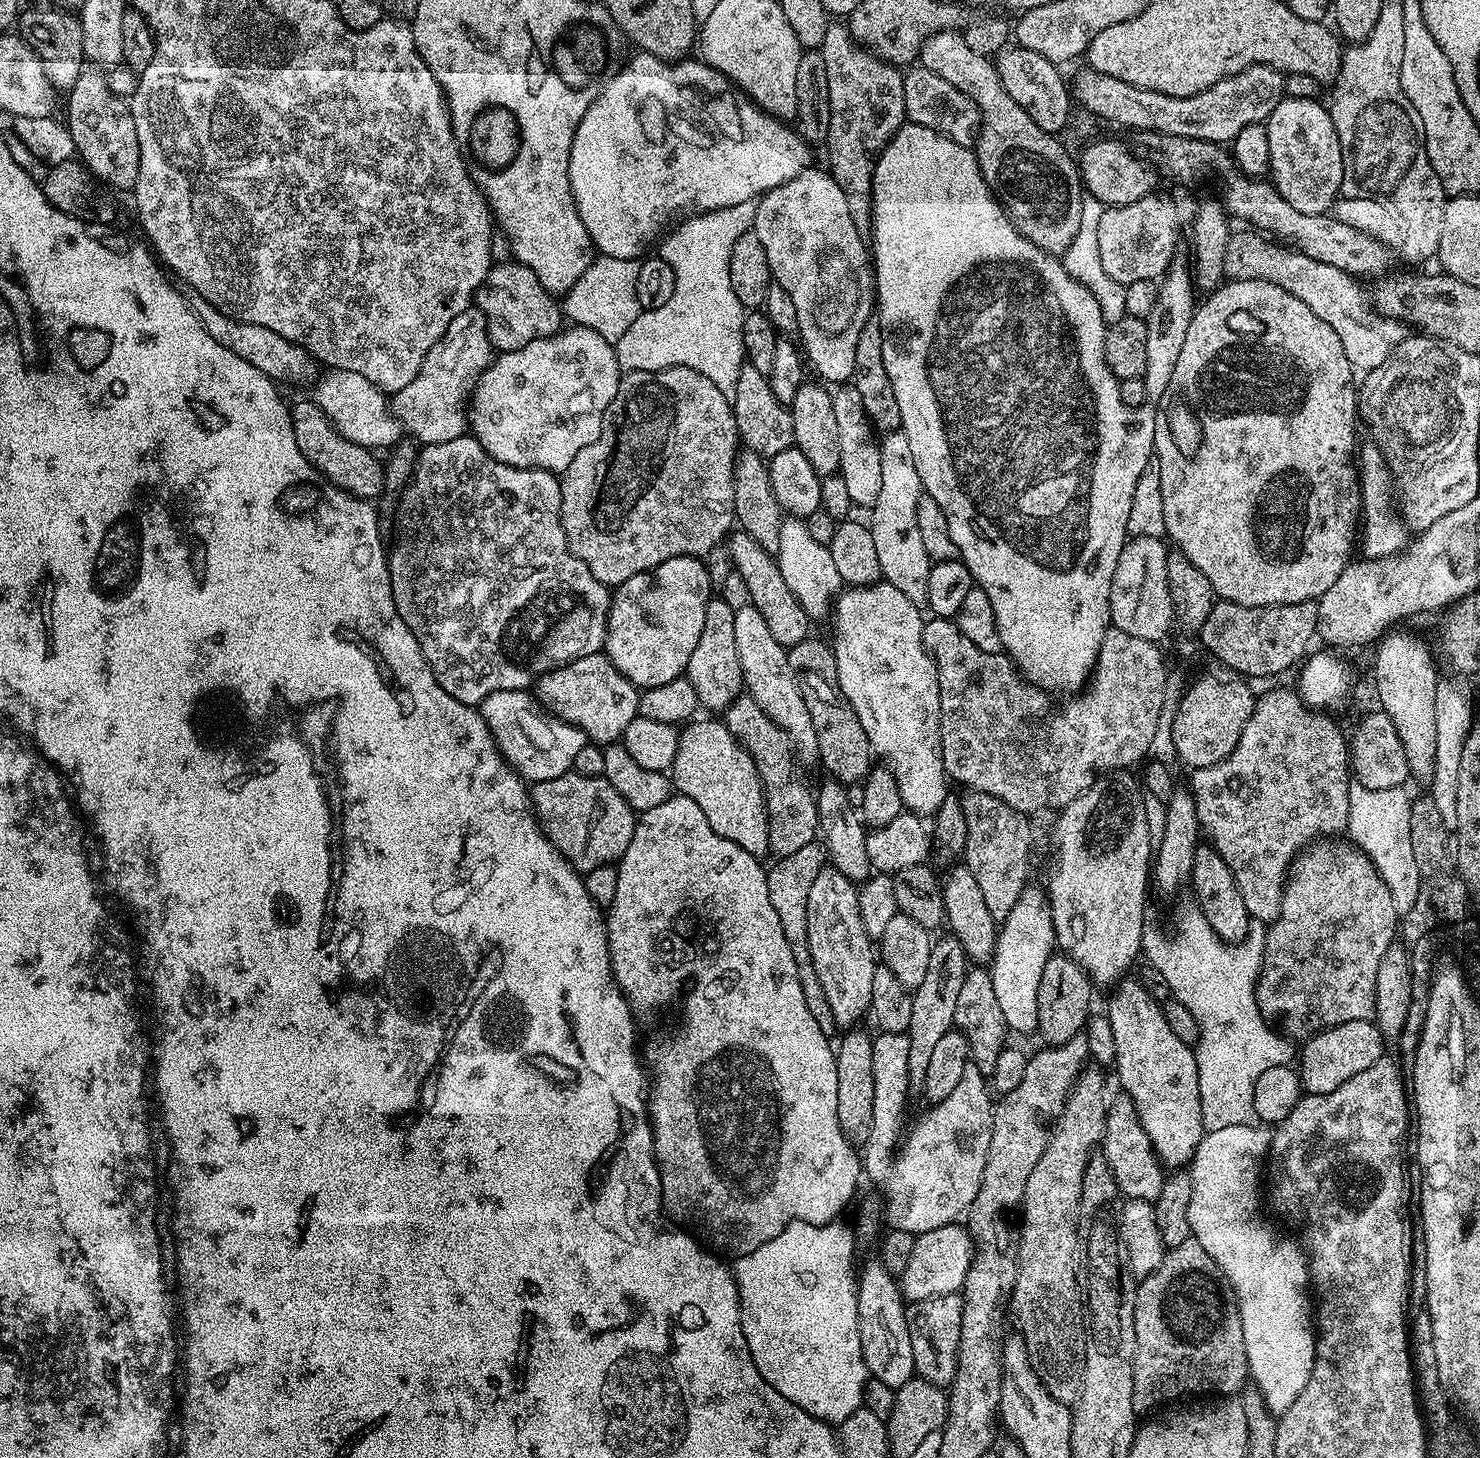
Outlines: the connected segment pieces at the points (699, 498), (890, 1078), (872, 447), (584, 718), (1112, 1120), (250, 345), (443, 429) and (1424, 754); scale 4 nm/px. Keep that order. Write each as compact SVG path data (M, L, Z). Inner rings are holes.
M663 368L657 372L629 372L621 375L618 394L602 418L602 430L590 446L578 450L574 462L560 476L562 490L562 530L566 534L568 548L598 582L615 586L634 578L634 574L648 572L662 562L679 556L699 556L703 558L713 546L721 543L733 531L736 511L734 510L734 470L738 449L741 447L740 432L736 429L736 419L732 413L732 402L718 390L718 386L689 368Z
M880 1032L873 1037L872 1045L874 1126L870 1126L869 1143L884 1149L873 1154L873 1168L869 1172L867 1169L866 1176L884 1187L883 1219L889 1229L897 1228L913 1234L955 1224L974 1202L982 1182L982 1170L986 1170L994 1107L989 1081L975 1066L962 1070L962 1082L958 1082L950 1098L927 1109L929 1112L909 1130L896 1161L892 1161L890 1149L898 1146L910 1095L910 1042L907 1033Z
M845 382L832 392L834 414L838 421L838 446L842 446L842 458L838 475L846 482L853 505L871 506L882 491L882 454L880 440L862 406L855 384Z
M599 651L540 677L534 685L534 695L547 712L581 728L591 743L607 746L617 743L623 737L626 726L634 722L640 692L610 663L607 655Z
M1123 1090L1117 1091L1117 1096L1113 1100L1111 1097L1106 1104L1102 1155L1114 1174L1114 1182L1121 1197L1155 1202L1158 1194L1162 1194L1166 1169L1156 1157L1156 1151L1146 1130L1142 1130L1142 1122L1138 1118L1138 1112L1134 1110L1130 1094Z
M192 294L187 297L188 305L196 312L196 317L206 326L210 338L222 346L222 350L230 350L238 354L238 358L250 362L262 374L270 379L284 384L309 384L318 376L318 361L311 356L302 346L282 338L282 334L274 334L274 330L266 330L266 326L254 326L250 322L240 322L222 314L213 304L206 302L201 296ZM284 383L284 384L283 384Z
M470 306L458 314L458 318L446 326L446 334L430 346L430 354L426 354L418 374L414 374L414 382L391 393L392 412L405 433L409 437L412 435L413 441L420 440L421 445L450 442L465 435L472 391L493 359L494 349L486 330L486 318L476 307Z
M1392 630L1387 633L1375 645L1376 648L1376 696L1380 699L1380 704L1378 704L1379 711L1385 712L1391 720L1394 722L1394 730L1398 730L1398 736L1402 738L1402 744L1406 749L1406 756L1408 762L1408 775L1413 781L1421 780L1424 786L1431 785L1432 779L1434 778L1434 746L1437 741L1436 728L1434 726L1434 690L1436 689L1436 682L1438 679L1438 671L1436 672L1436 664L1432 661L1433 649L1423 644L1418 637L1412 632L1396 632L1400 630Z

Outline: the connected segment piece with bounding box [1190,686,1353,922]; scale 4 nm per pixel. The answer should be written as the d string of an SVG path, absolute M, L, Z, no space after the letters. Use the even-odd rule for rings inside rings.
M1280 686L1273 687L1271 692L1265 692L1257 699L1254 710L1242 730L1242 738L1238 738L1238 746L1234 746L1230 755L1214 766L1191 769L1190 791L1196 803L1203 835L1207 839L1208 836L1212 839L1209 840L1211 847L1215 848L1216 853L1222 858L1222 862L1226 862L1226 866L1230 866L1230 874L1234 874L1234 882L1238 882L1238 890L1242 890L1242 902L1246 902L1246 910L1252 920L1276 921L1280 913L1280 899L1284 897L1284 881L1288 875L1288 869L1292 866L1292 861L1308 845L1316 843L1321 838L1339 837L1348 827L1350 786L1353 783L1350 779L1350 744L1346 739L1346 732L1344 736L1343 730L1328 716L1331 715L1321 714L1319 711L1309 708L1301 698L1299 691L1287 692Z

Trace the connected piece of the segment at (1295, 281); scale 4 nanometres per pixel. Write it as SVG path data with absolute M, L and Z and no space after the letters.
M1237 231L1226 246L1224 275L1228 280L1274 282L1274 286L1282 286L1282 290L1294 294L1294 298L1306 302L1306 306L1310 306L1310 310L1314 310L1314 314L1318 314L1318 318L1338 334L1346 358L1350 358L1353 369L1360 371L1361 368L1361 373L1381 368L1392 357L1392 351L1406 338L1405 325L1386 318L1374 308L1369 293L1360 289L1361 281L1357 277L1338 270L1338 266L1314 262L1314 258L1306 258L1306 254L1279 246L1255 231L1247 231Z

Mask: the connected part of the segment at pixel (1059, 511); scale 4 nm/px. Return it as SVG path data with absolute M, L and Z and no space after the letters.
M905 123L903 128L896 131L892 141L876 158L876 169L872 175L872 231L870 233L870 259L874 265L874 283L876 286L875 303L878 305L878 323L882 334L882 362L886 362L886 374L890 374L890 382L894 382L894 394L898 398L898 410L900 411L900 428L910 438L910 454L914 454L914 466L918 466L918 478L920 487L938 506L942 506L942 514L946 514L946 526L950 530L950 538L954 538L954 546L960 551L959 559L970 570L973 581L982 590L986 590L986 598L990 598L990 606L994 606L994 618L998 626L998 638L1002 638L1004 652L1016 666L1016 671L1040 688L1049 693L1064 692L1063 694L1076 694L1089 683L1090 677L1096 666L1096 659L1102 646L1102 638L1110 627L1110 582L1114 582L1114 570L1118 570L1118 554L1122 554L1124 545L1129 539L1128 523L1130 522L1130 502L1134 498L1134 486L1138 486L1138 478L1142 478L1142 470L1153 463L1154 460L1154 422L1155 411L1151 407L1131 408L1122 402L1120 393L1120 381L1110 370L1106 362L1104 347L1106 346L1106 330L1108 325L1102 318L1102 310L1086 290L1070 274L1066 274L1063 263L1057 257L1051 256L1044 248L1034 246L1022 234L1018 234L1011 222L1008 221L1008 213L1004 211L1000 201L992 195L992 189L988 187L982 178L980 167L976 161L976 154L972 148L963 148L958 142L930 130L926 126Z

